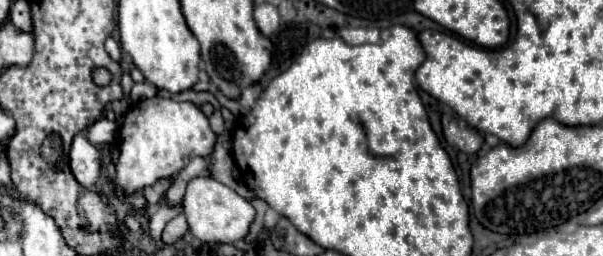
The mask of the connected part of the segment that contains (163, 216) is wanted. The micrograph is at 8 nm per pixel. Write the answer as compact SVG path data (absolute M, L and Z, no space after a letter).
M167 200L161 202L157 208L153 208L153 210L149 212L149 214L151 214L151 216L149 216L151 238L159 240L159 238L161 238L161 232L163 232L163 228L165 228L165 224L167 224L169 220L173 220L177 214L181 214L181 210L183 210L181 204L171 206L171 204L167 204Z

